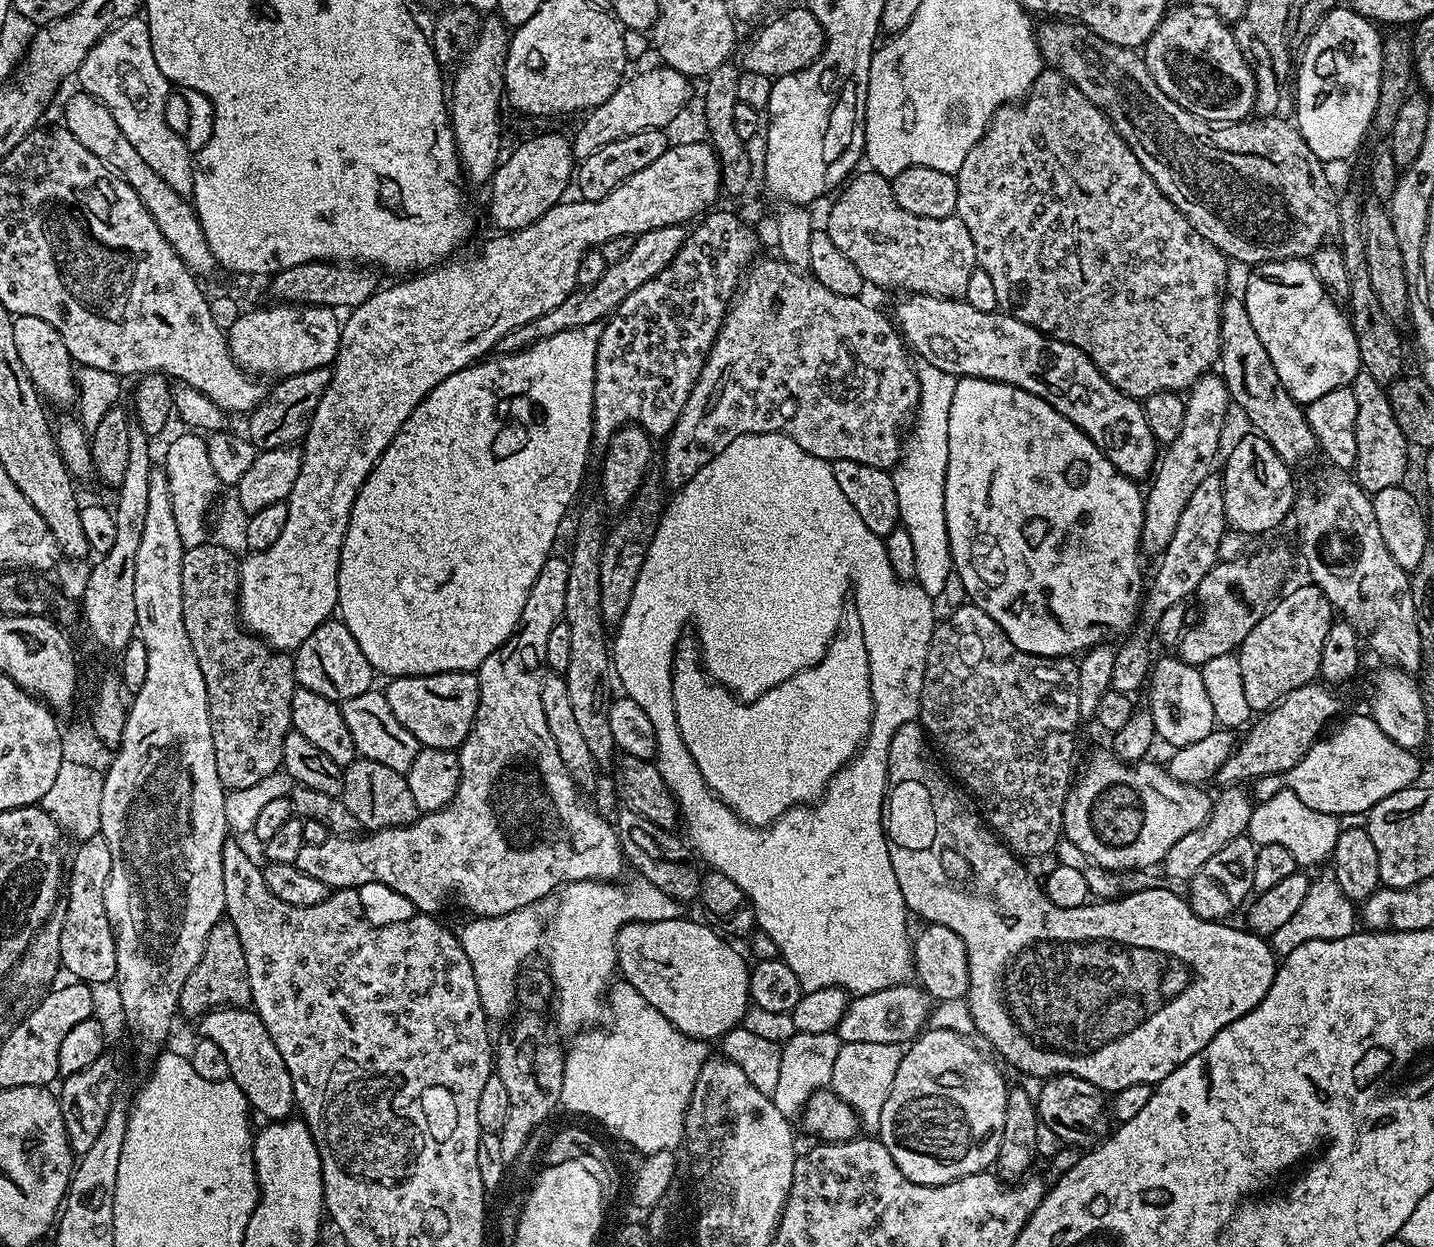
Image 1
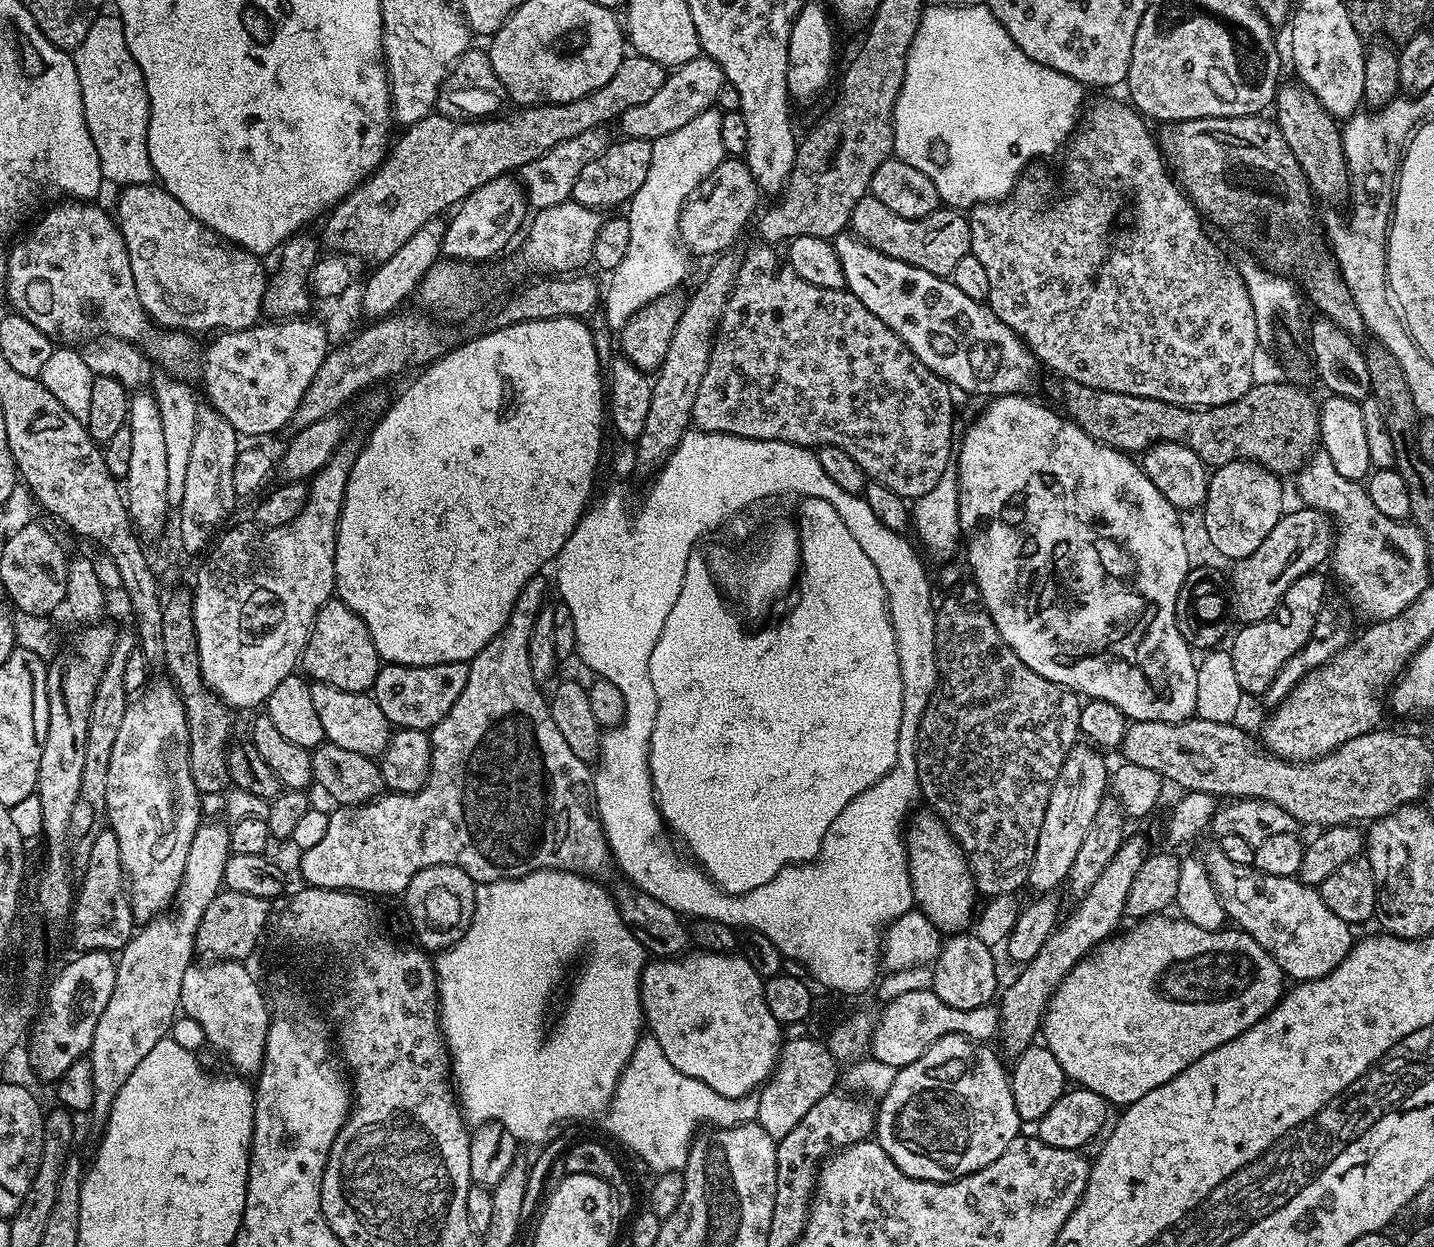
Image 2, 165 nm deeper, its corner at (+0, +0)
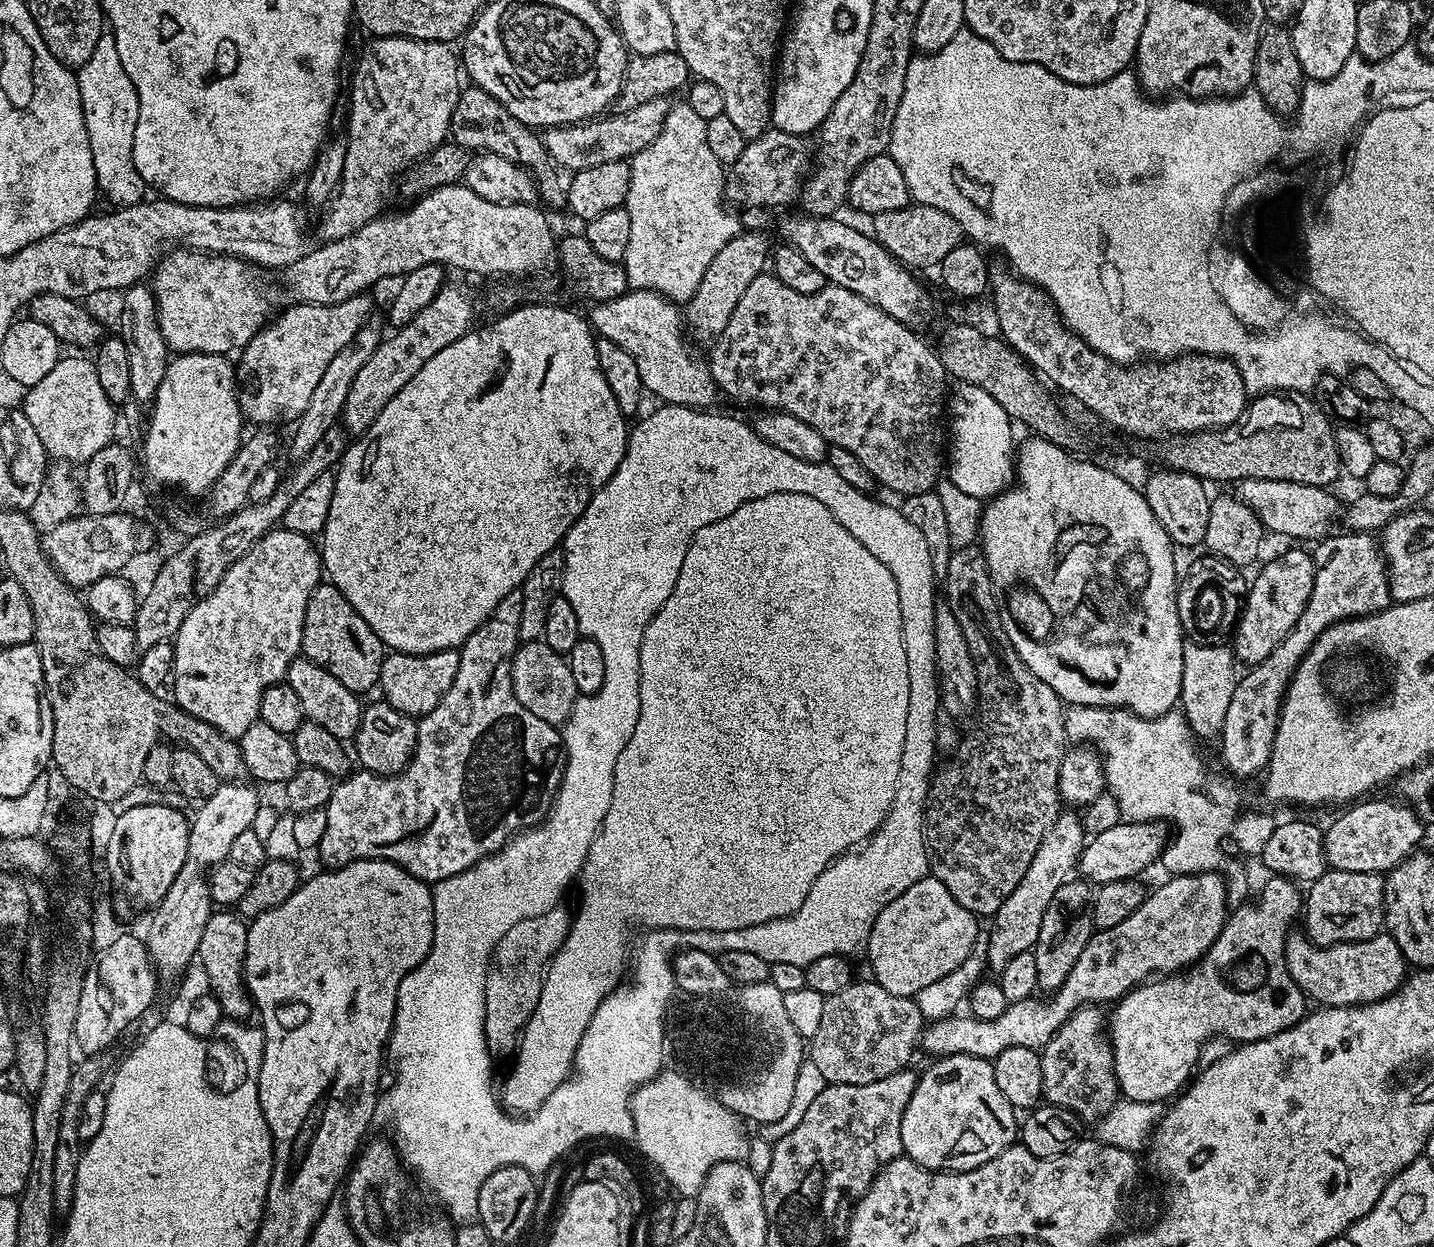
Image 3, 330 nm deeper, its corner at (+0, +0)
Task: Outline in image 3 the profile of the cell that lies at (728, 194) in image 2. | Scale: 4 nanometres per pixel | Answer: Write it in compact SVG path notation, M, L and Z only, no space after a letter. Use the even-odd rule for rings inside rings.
M769 127L768 131L762 133L758 138L747 141L744 153L736 162L730 165L730 171L726 176L726 196L733 205L745 204L748 208L780 208L797 199L804 181L808 178L810 171L810 144L803 136L779 132L777 128Z

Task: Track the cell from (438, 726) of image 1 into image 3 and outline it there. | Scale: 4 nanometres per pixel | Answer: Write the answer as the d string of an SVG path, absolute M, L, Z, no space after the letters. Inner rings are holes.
M455 648L425 656L389 651L382 662L379 691L384 691L383 699L394 706L394 710L413 718L425 716L434 710L434 706L438 706L438 702L442 702L442 694L454 686L454 674L458 674L459 661L460 653Z

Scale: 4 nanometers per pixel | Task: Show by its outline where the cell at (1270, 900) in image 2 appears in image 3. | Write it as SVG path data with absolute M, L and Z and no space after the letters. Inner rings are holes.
M1296 932L1291 933L1288 937L1288 941L1285 944L1284 948L1284 964L1287 966L1288 973L1290 974L1291 978L1294 979L1295 984L1302 989L1304 994L1312 1001L1312 999L1316 1000L1315 1003L1325 1007L1335 1007L1335 1008L1342 1008L1346 1005L1358 1005L1358 1004L1372 1004L1374 1001L1381 1000L1382 997L1389 996L1389 994L1394 993L1397 989L1400 988L1407 977L1408 974L1408 964L1404 958L1404 955L1401 952L1401 948L1398 946L1396 942L1394 942L1391 935L1387 932L1381 932L1378 935L1375 935L1374 938L1370 938L1368 940L1355 940L1354 942L1350 943L1338 943L1338 944L1331 944L1331 945L1321 945L1315 944L1312 940L1309 940L1307 935L1303 933Z

